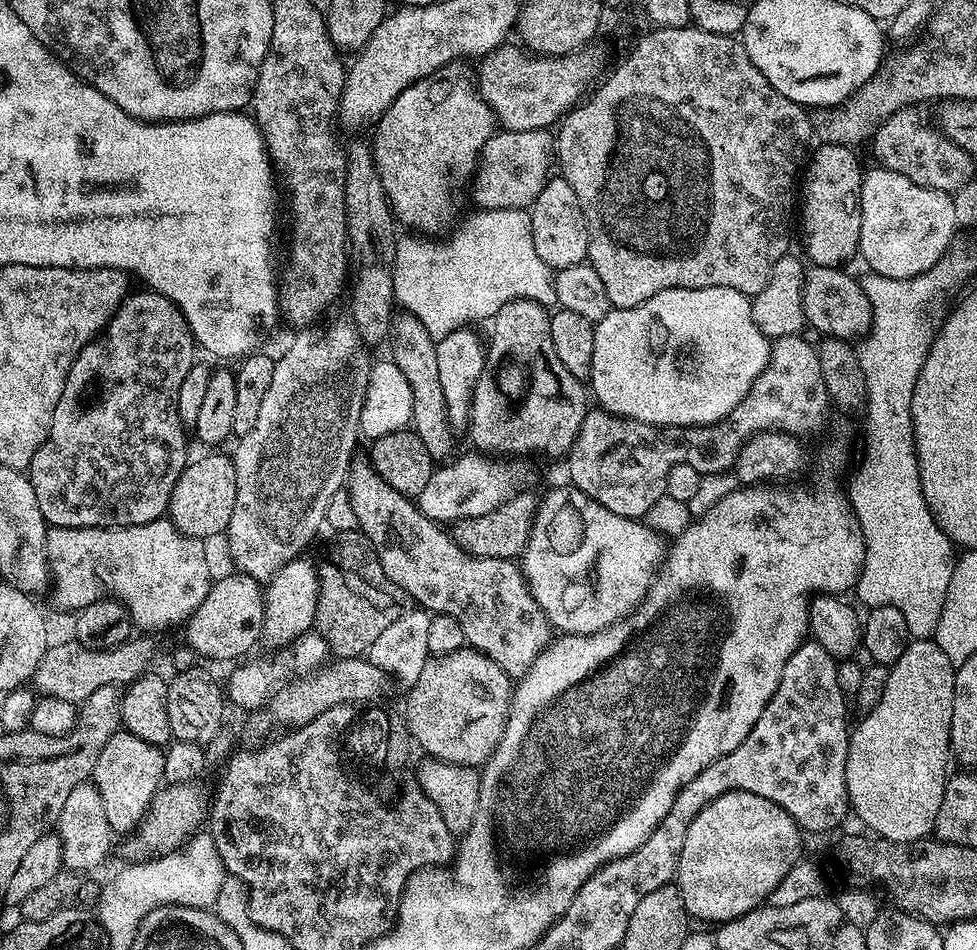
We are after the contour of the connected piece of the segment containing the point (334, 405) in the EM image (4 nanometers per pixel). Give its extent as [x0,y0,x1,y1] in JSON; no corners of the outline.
[226,320,374,582]

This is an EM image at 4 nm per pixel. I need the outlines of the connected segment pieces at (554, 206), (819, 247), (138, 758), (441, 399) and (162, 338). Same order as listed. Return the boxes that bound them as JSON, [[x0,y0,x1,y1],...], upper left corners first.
[[530,178,588,270],[802,143,864,268],[90,730,164,833],[390,314,457,462],[26,290,197,528]]

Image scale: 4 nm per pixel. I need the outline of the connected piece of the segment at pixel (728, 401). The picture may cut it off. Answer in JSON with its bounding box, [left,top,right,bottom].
[590,288,772,428]

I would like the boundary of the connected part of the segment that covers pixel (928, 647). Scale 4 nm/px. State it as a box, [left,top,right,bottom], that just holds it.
[846,639,956,844]

